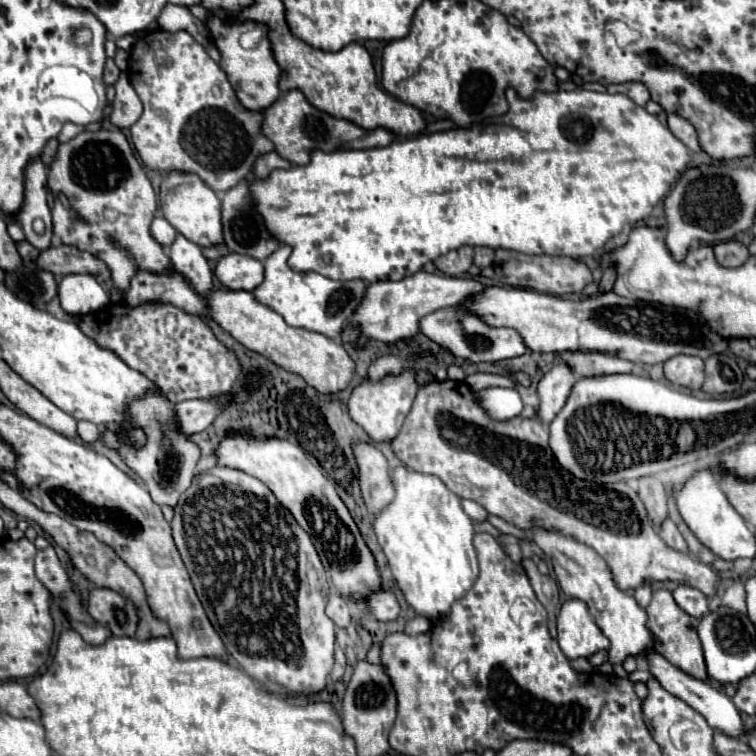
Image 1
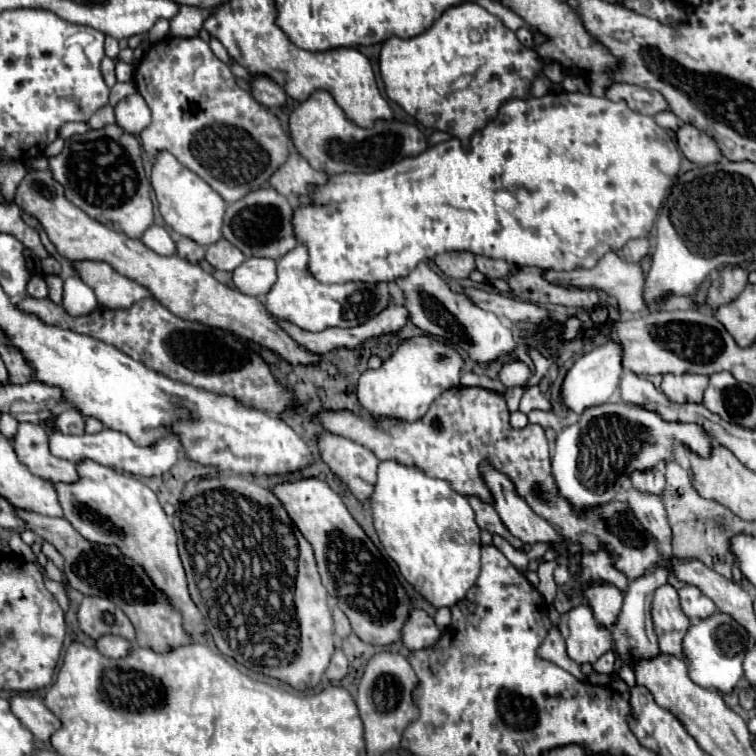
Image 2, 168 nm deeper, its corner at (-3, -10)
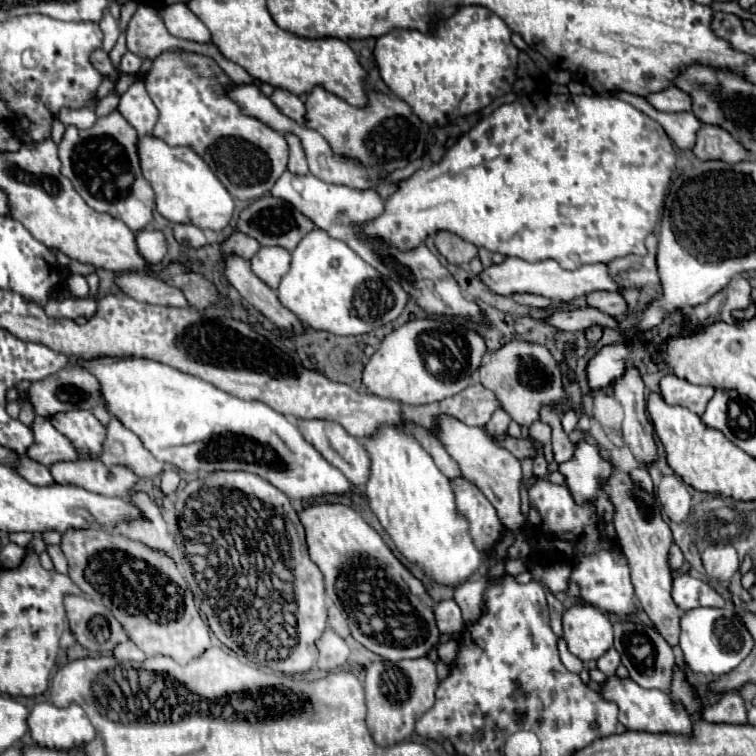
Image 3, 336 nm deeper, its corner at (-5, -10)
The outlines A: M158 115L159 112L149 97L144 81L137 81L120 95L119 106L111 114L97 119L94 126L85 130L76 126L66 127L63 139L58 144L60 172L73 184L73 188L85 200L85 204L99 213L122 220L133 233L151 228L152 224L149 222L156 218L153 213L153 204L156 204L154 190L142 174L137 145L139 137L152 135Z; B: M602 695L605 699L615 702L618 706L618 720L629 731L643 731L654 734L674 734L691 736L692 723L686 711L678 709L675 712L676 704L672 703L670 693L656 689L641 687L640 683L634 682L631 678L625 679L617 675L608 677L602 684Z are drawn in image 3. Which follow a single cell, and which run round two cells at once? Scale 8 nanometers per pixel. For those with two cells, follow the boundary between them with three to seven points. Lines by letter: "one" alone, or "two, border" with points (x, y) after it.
A: two, border (117, 109), (128, 123), (140, 136)
B: one

